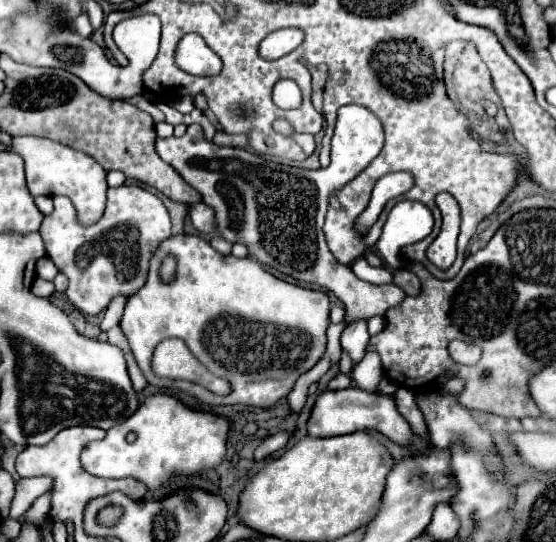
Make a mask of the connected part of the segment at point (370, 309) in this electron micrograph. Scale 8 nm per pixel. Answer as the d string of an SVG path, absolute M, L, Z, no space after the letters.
M355 104L341 107L338 110L337 121L331 139L331 159L328 168L320 170L302 170L292 168L284 164L268 162L244 148L228 148L228 146L216 146L214 142L204 138L204 132L198 124L188 126L186 134L182 138L156 138L156 152L158 156L168 162L192 188L200 190L204 204L212 206L216 210L216 224L218 234L226 238L228 242L240 242L250 250L250 256L256 258L262 264L272 266L274 270L288 274L296 280L318 284L330 292L334 292L346 306L346 326L354 324L358 320L368 320L372 316L384 316L386 310L392 306L398 306L402 298L406 296L400 286L372 286L366 282L360 282L356 274L350 270L350 266L342 266L332 252L326 246L322 224L328 210L328 198L330 192L336 192L344 188L350 180L354 180L366 166L372 162L372 158L378 156L384 142L383 126L380 120L366 108L360 108Z

